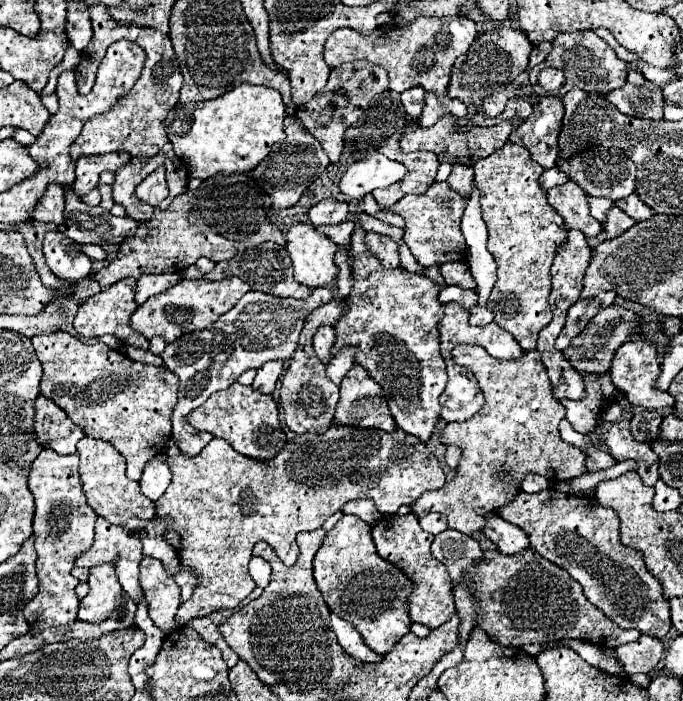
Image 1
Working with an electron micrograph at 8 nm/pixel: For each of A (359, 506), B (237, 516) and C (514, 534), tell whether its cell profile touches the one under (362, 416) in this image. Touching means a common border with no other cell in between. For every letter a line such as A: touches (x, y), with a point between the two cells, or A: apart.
A: apart
B: touches (364, 427)
C: apart

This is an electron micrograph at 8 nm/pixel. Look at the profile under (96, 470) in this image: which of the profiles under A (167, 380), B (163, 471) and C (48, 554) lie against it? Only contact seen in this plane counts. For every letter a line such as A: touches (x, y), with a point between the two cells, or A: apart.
A: touches (118, 451)
B: touches (145, 494)
C: touches (81, 487)

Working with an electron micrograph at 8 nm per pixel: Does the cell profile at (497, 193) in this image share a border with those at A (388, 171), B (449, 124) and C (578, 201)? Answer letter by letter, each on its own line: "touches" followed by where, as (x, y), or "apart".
A: apart
B: touches (490, 154)
C: touches (555, 211)

